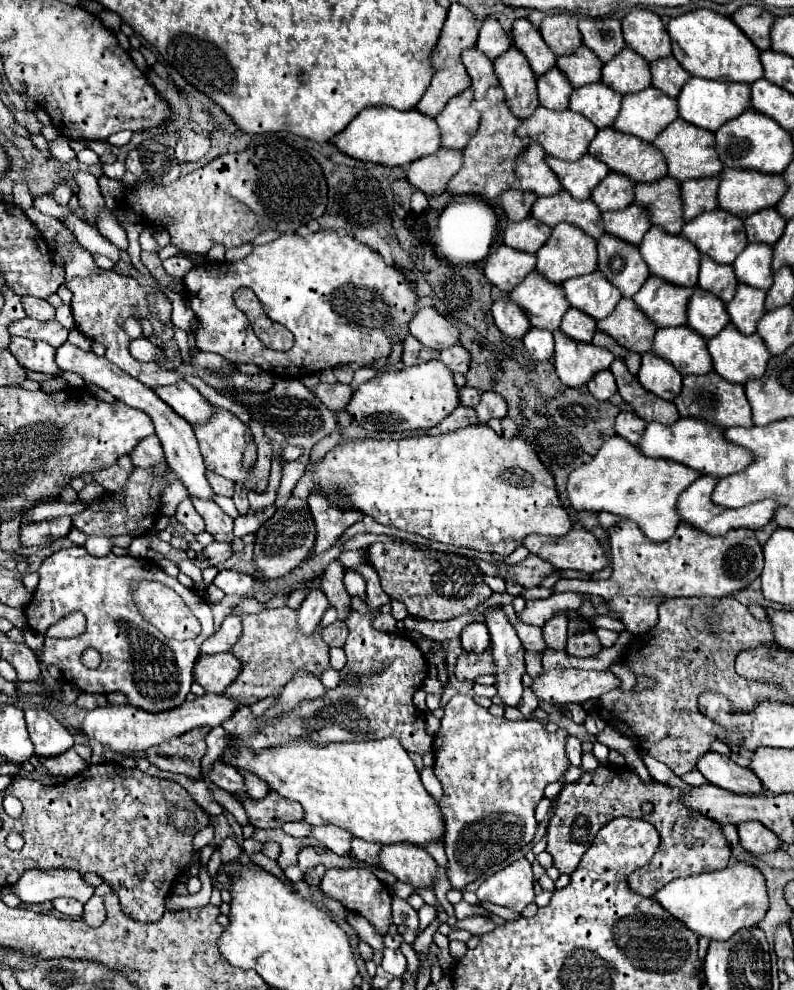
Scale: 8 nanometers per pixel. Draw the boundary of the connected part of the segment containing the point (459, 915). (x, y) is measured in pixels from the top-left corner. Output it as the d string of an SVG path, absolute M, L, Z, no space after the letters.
M462 900L454 906L455 916L458 920L465 919L466 917L478 915L488 917L490 912L487 911L479 904L471 905L466 901Z

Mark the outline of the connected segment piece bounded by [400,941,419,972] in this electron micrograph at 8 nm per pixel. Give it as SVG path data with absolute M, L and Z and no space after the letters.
M403 941L400 950L407 959L407 970L410 972L416 971L419 967L419 959L413 947Z

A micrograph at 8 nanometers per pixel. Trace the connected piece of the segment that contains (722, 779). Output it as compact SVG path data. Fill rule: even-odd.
M707 752L699 762L697 770L705 776L705 780L717 788L723 788L733 794L761 794L761 780L749 772L747 768L737 766L729 756L721 756L717 752Z

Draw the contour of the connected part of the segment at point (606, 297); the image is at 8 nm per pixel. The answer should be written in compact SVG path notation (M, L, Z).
M599 272L569 278L561 284L561 288L565 290L565 298L571 308L581 310L595 320L609 316L621 300L617 288L613 288L613 284L609 284Z

